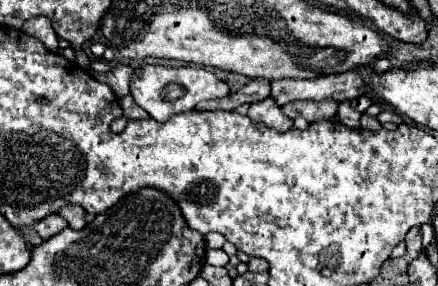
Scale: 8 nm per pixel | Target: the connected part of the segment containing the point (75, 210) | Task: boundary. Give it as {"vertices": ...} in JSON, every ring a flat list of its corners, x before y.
{"vertices":[[66,205,66,207,62,207,58,211,58,215,66,219,66,223,68,223,70,229,76,229,78,231,78,229,82,229,86,225,86,221,84,221,86,211,80,205]]}

